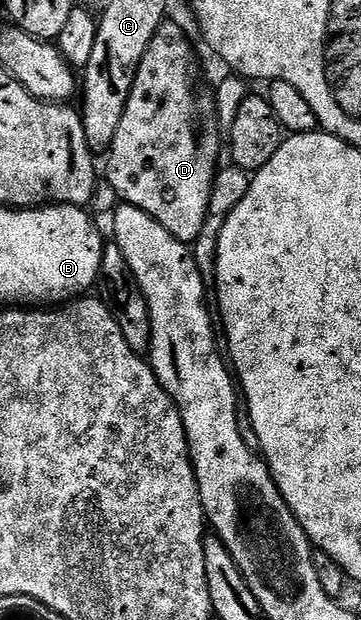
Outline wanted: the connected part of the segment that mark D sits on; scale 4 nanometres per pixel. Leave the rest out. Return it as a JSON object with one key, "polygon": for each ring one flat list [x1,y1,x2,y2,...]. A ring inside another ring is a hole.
{"polygon":[[165,21,157,33,153,33,153,41,149,49,145,49,141,65,137,65,133,93,129,93,129,101,125,101,125,114,121,117,121,125,117,125,117,137,113,137,113,145,106,156,107,179,122,202,149,213,149,217,165,225,173,237,191,245,201,233,209,213,221,135,211,126,204,129,203,136,199,136,199,59,186,29,171,22]]}

